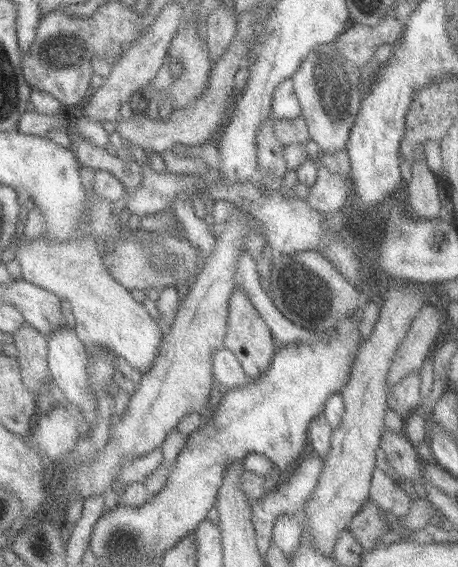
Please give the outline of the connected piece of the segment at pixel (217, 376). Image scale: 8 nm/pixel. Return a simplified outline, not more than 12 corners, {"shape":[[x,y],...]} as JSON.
{"shape":[[222,346],[212,352],[214,379],[223,390],[250,380]]}

